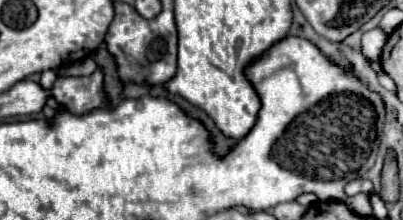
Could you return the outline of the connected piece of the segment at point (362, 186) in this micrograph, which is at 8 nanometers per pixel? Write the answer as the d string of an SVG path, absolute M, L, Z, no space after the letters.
M355 178L355 180L345 184L345 194L347 196L355 196L359 192L373 192L373 184L365 178Z

